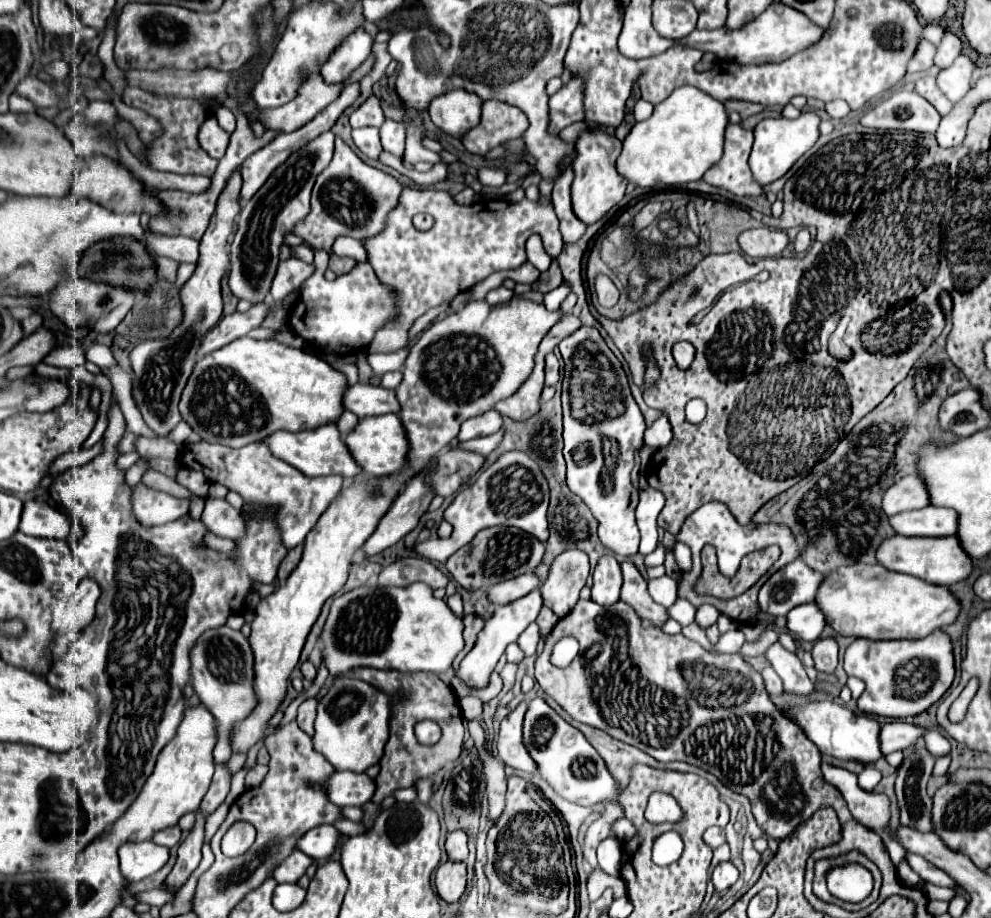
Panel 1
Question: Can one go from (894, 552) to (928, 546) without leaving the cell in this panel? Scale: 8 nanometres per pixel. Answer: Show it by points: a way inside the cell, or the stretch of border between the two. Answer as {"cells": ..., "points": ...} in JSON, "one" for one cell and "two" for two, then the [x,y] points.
{"cells":"one","points":[[911,547]]}

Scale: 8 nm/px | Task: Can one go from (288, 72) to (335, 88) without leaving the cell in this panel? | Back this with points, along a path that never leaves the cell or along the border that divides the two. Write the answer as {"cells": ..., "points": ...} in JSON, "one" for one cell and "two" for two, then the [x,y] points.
{"cells":"two","points":[[260,110],[274,109],[291,102],[291,99],[294,99],[295,95],[298,94],[302,84],[312,74],[320,72]]}

